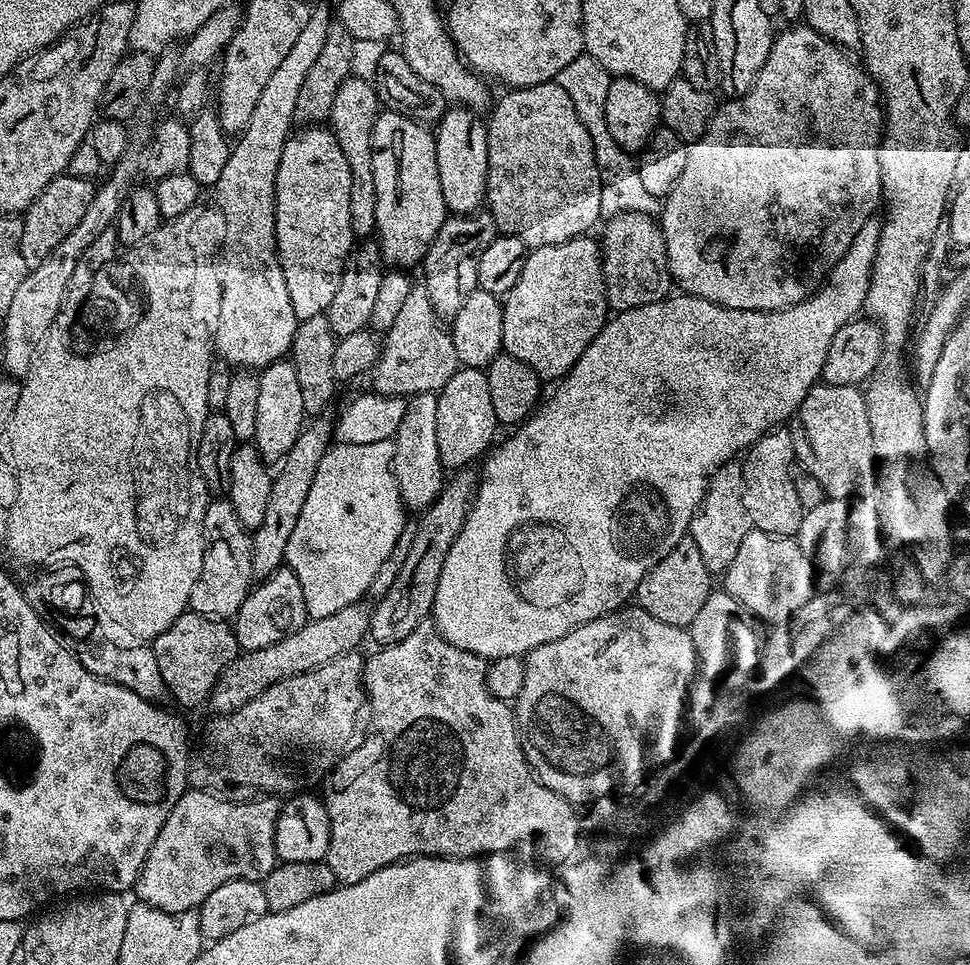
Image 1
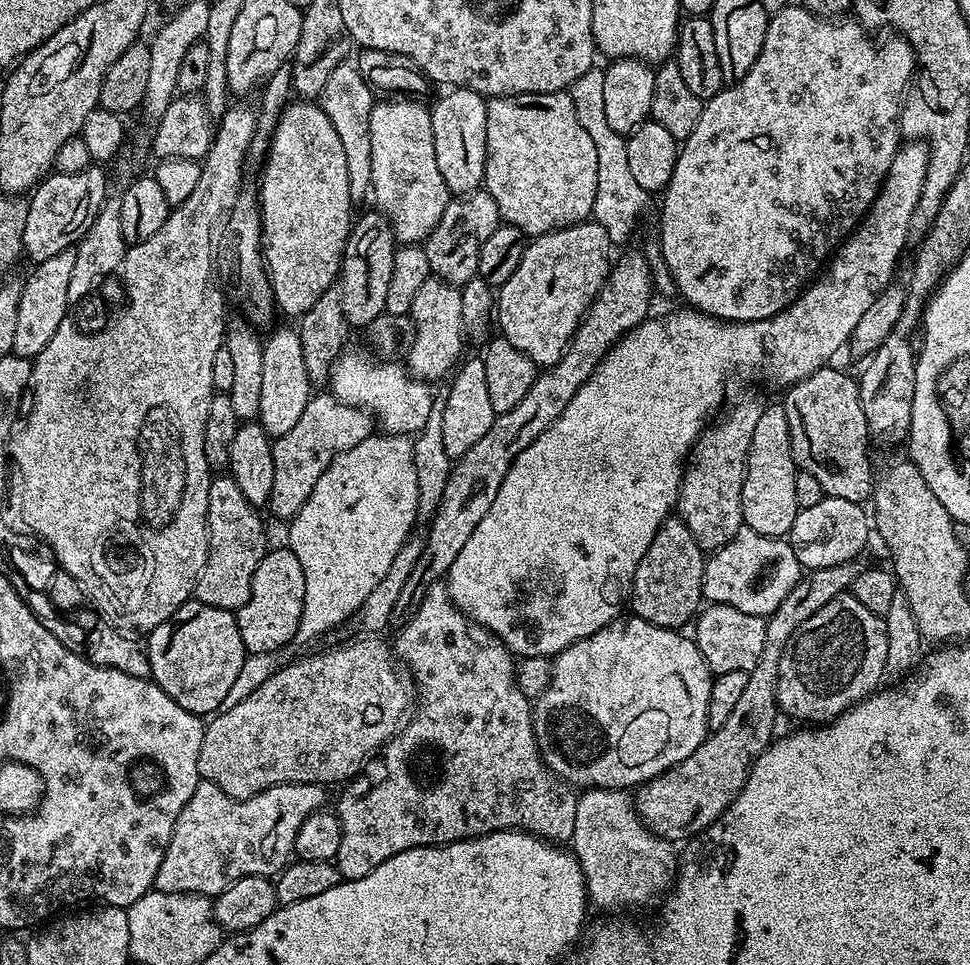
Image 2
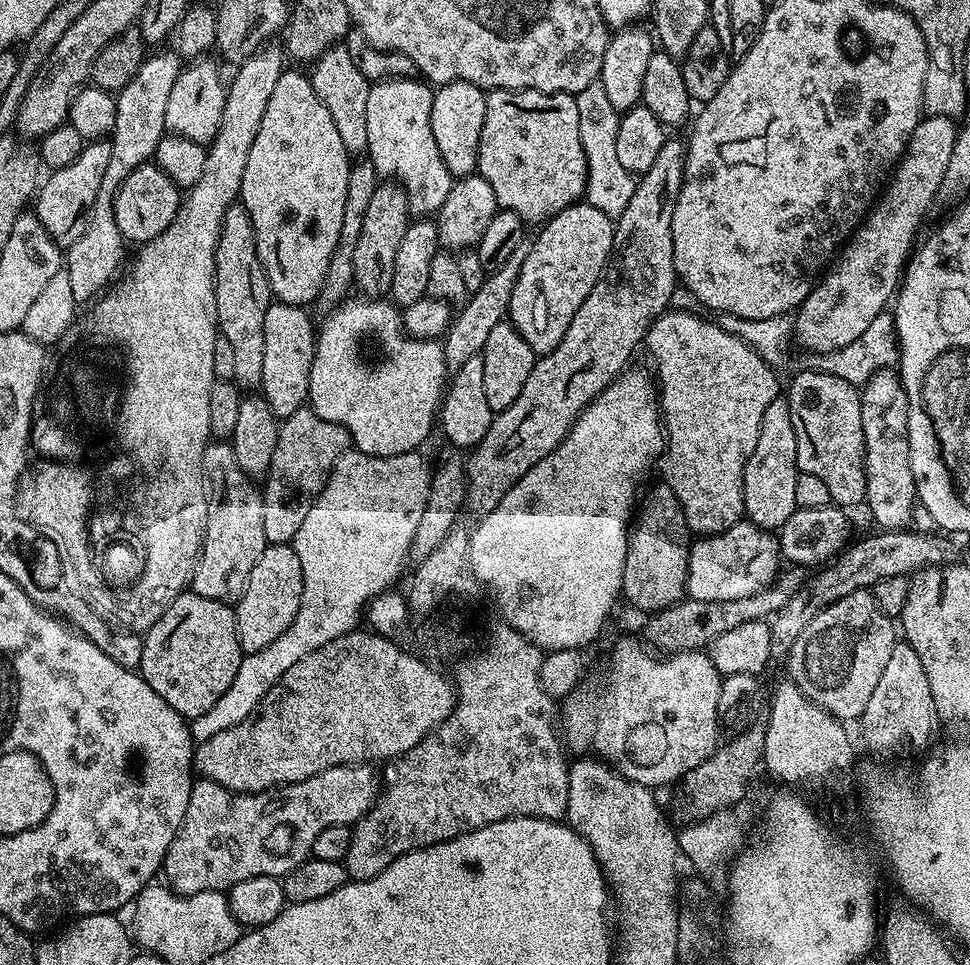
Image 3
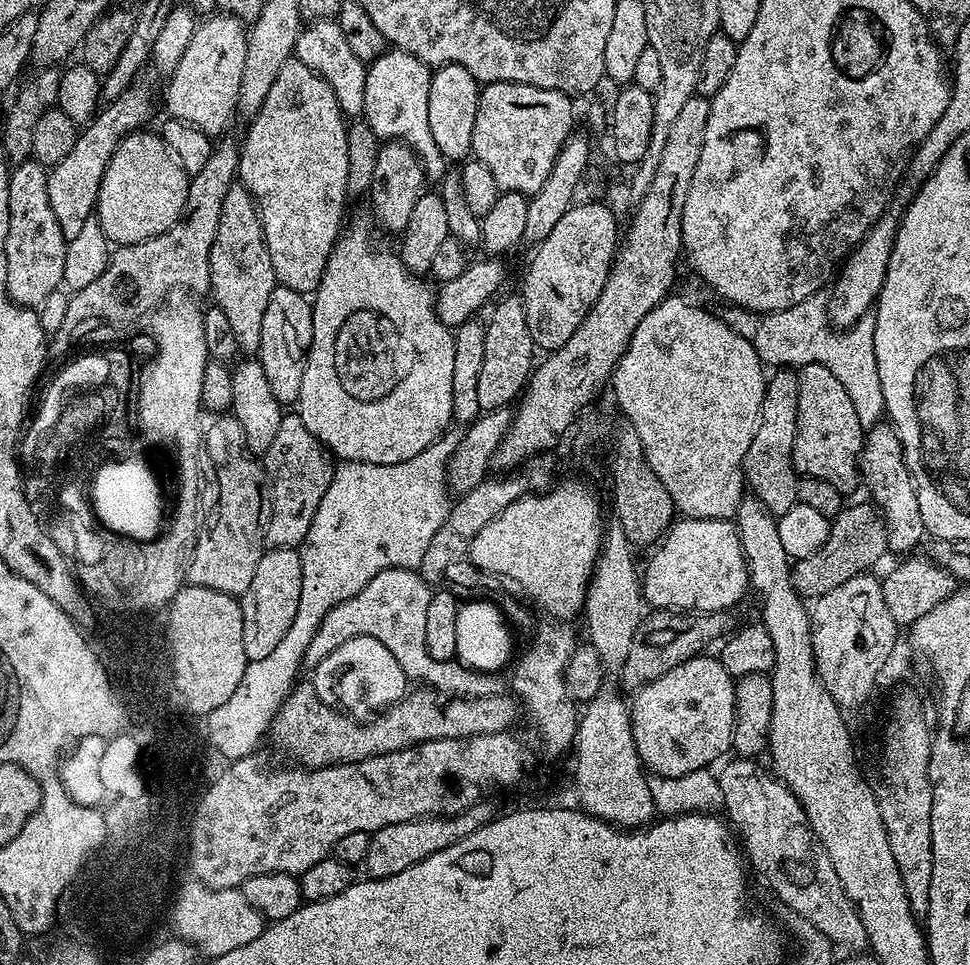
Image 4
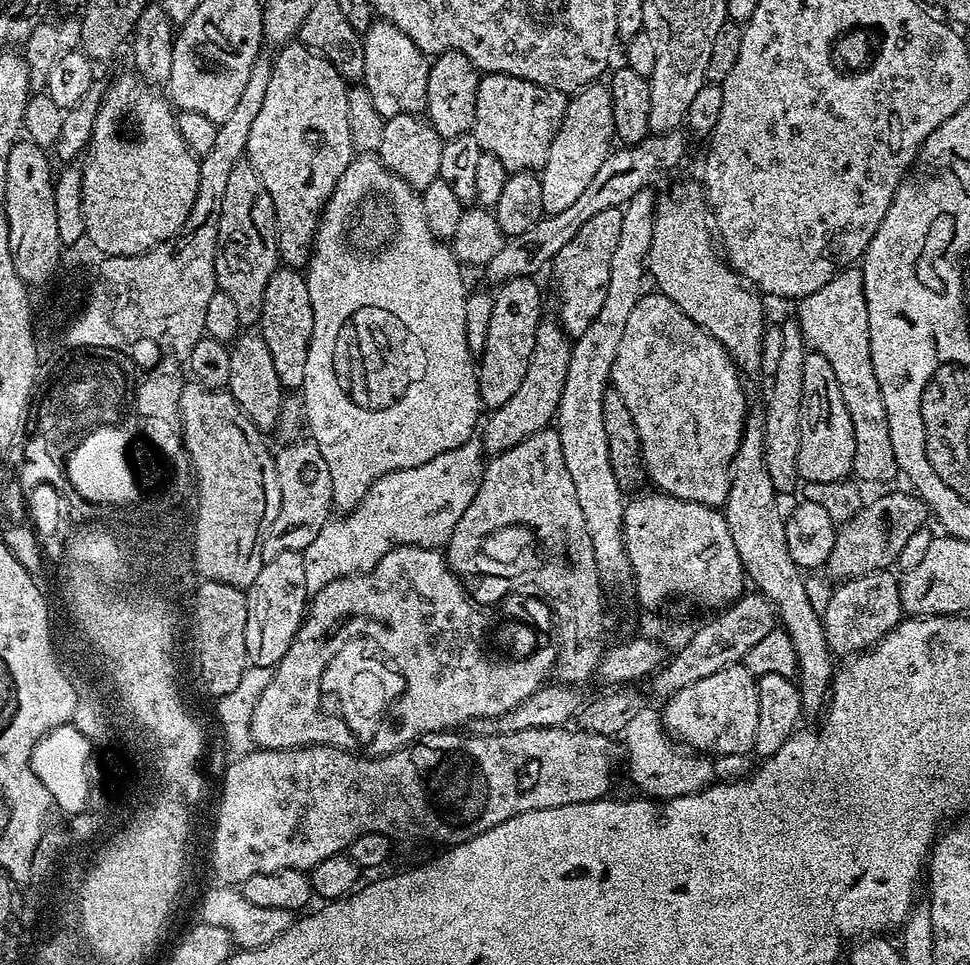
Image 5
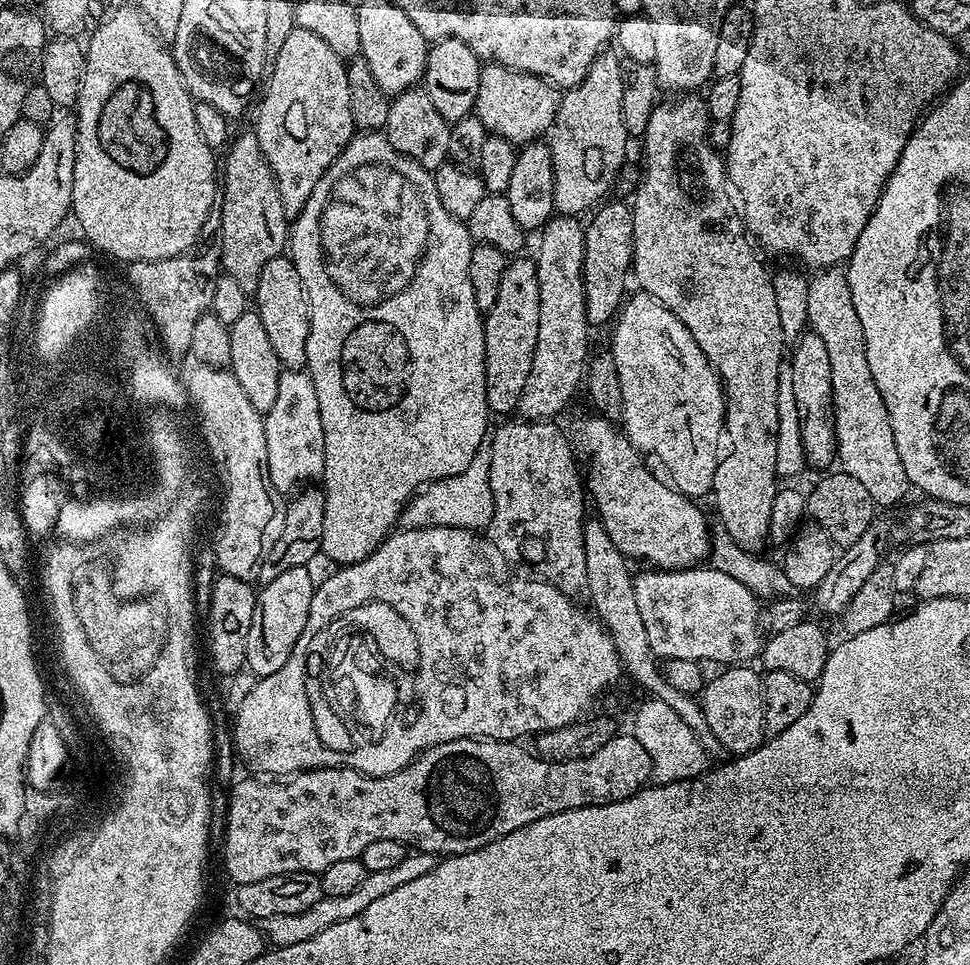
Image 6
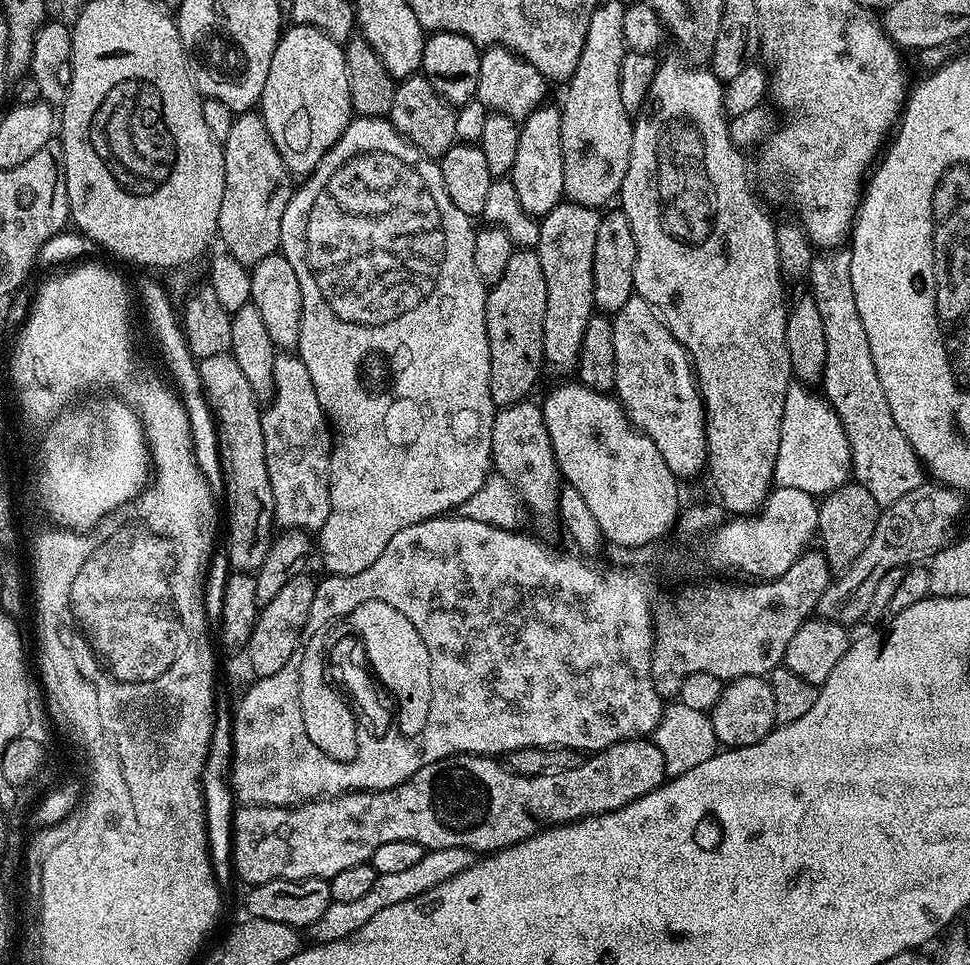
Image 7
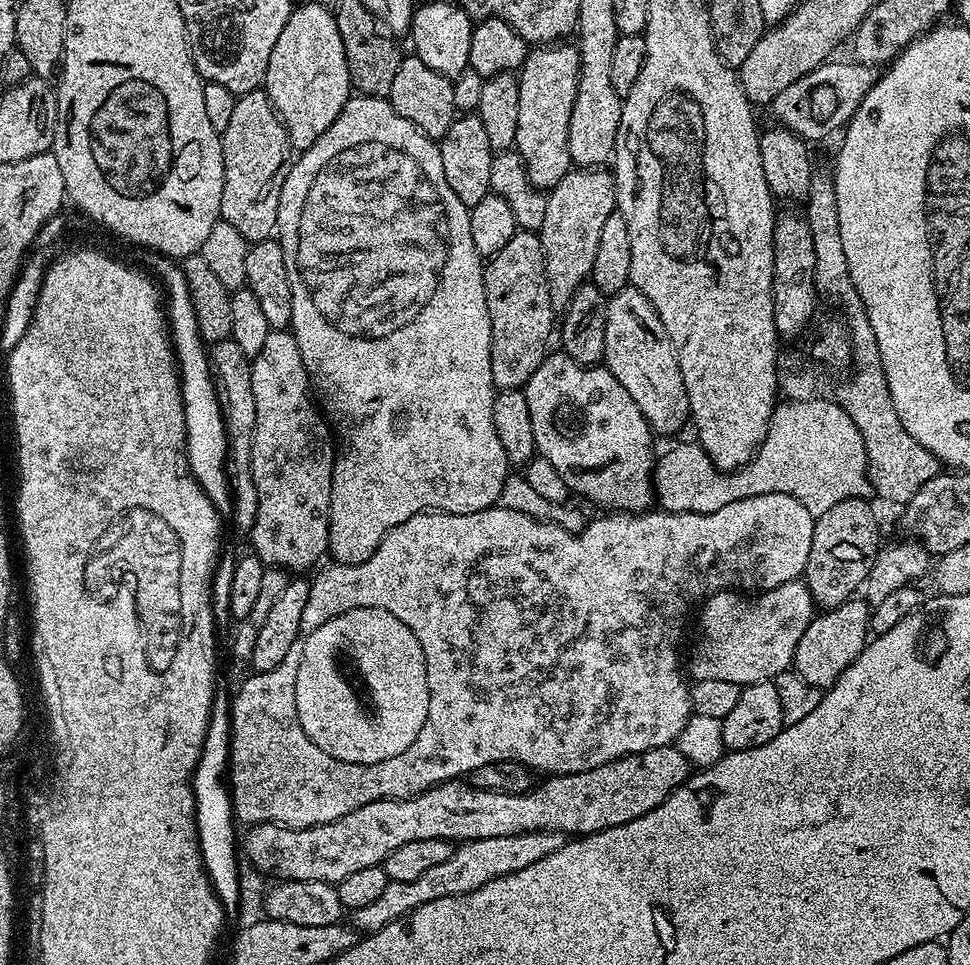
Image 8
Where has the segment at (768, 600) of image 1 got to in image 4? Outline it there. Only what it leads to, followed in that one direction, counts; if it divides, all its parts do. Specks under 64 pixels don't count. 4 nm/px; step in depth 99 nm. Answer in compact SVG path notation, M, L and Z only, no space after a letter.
M680 518L664 533L664 539L651 549L652 557L642 568L642 591L645 601L656 610L682 612L723 612L735 609L736 603L749 591L748 563L742 550L740 535L732 520Z

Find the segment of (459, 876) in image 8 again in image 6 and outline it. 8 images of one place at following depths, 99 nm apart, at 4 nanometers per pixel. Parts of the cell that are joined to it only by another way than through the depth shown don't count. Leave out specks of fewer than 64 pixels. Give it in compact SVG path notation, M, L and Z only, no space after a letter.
M419 850L409 851L398 866L391 870L374 870L368 874L366 882L362 886L357 886L351 894L342 894L338 898L333 896L321 896L310 910L302 910L302 914L274 914L274 918L266 918L259 921L258 927L264 933L267 943L272 948L285 948L286 946L295 946L298 942L306 942L306 938L314 938L314 934L322 934L326 926L334 926L334 922L346 922L346 918L354 918L354 914L362 914L370 902L377 898L382 898L390 894L397 886L406 886L406 882L414 882L414 878L422 878L422 874L430 874L438 862L438 857L434 852L421 852Z

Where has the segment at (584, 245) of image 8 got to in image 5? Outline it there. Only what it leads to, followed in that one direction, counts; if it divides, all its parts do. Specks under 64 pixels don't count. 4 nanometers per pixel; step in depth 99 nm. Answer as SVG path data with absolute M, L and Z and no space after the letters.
M541 319L534 338L534 354L530 354L530 366L526 366L526 378L522 378L522 386L518 386L518 391L501 408L489 415L492 416L489 420L487 417L483 421L485 453L510 450L510 446L518 446L518 442L530 438L530 434L538 434L555 421L558 402L562 398L562 386L566 386L566 370L570 370L572 345L573 341L555 319Z

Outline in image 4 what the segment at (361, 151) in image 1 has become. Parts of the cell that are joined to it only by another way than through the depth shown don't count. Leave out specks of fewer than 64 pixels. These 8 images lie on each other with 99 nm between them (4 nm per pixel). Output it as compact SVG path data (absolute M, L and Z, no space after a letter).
M335 18L305 23L296 39L294 56L295 59L300 60L306 66L310 66L310 70L314 70L314 74L321 76L330 86L330 90L334 90L334 98L338 98L338 106L345 117L363 117L368 69L350 51L350 46L346 43L346 37L342 34L342 29L338 27Z

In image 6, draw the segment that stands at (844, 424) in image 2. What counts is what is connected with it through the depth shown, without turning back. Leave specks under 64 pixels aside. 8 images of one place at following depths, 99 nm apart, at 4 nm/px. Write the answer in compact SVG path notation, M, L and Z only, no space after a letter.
M811 330L800 333L794 341L790 352L790 367L792 370L792 385L796 409L800 419L800 441L804 447L804 458L809 465L827 469L828 463L837 459L836 430L838 417L836 415L837 393L834 391L834 373L830 366L830 354L826 354L826 346L822 338Z

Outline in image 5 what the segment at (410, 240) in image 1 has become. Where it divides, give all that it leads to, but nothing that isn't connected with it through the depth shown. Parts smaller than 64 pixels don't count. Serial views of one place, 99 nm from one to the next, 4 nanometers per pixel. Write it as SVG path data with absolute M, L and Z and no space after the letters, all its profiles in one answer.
M373 22L368 31L363 33L366 66L362 86L374 102L374 110L384 117L400 114L423 113L428 107L426 86L428 85L429 57L424 55L398 26L387 22Z

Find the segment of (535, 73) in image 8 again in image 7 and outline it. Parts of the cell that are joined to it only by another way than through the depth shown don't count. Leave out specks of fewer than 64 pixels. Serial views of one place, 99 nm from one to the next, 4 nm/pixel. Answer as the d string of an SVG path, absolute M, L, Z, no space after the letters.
M536 107L520 124L518 155L514 157L510 173L512 185L518 193L518 202L522 202L522 208L537 218L544 217L565 199L560 108L546 107Z

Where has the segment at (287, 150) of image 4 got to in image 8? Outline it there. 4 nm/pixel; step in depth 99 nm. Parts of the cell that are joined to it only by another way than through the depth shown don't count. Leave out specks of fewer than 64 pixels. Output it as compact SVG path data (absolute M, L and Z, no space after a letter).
M297 3L293 7L270 54L262 88L296 150L310 147L342 114L354 89L346 66L346 50L342 50L342 34L338 34L335 15L329 9L327 12L320 4Z

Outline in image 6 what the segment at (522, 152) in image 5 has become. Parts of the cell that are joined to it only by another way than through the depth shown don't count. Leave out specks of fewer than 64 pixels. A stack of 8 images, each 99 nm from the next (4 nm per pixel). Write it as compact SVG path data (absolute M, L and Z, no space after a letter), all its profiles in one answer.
M488 62L480 70L474 115L480 119L482 126L486 126L489 134L501 136L517 146L523 146L539 141L549 131L560 100L561 93L548 81Z

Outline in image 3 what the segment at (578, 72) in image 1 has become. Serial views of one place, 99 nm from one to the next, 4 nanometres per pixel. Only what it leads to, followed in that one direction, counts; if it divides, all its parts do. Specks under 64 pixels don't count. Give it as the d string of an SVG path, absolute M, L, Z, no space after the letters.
M600 81L586 86L586 89L578 92L575 97L579 116L579 138L582 140L583 152L587 160L587 186L584 198L595 209L601 210L615 220L623 210L626 210L626 205L633 198L636 189L635 177L623 169L615 149L621 115L607 100L606 90L603 89Z

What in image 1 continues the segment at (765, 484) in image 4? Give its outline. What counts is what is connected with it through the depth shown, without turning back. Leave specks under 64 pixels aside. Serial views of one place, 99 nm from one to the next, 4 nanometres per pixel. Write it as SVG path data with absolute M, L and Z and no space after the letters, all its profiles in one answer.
M777 426L771 432L764 433L743 453L742 463L742 502L746 506L749 525L757 532L795 537L806 510L802 502L798 502L798 492L794 490L796 476L792 472L792 464L794 468L797 459L791 431L787 427Z

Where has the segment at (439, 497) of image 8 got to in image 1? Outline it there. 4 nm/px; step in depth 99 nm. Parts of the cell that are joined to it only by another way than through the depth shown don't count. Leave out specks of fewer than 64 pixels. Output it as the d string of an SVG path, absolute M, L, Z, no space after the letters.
M430 392L411 397L408 400L406 414L403 415L402 426L394 437L395 456L392 459L392 471L396 475L405 509L408 510L428 508L439 498L446 480L438 454L436 397L435 393Z

